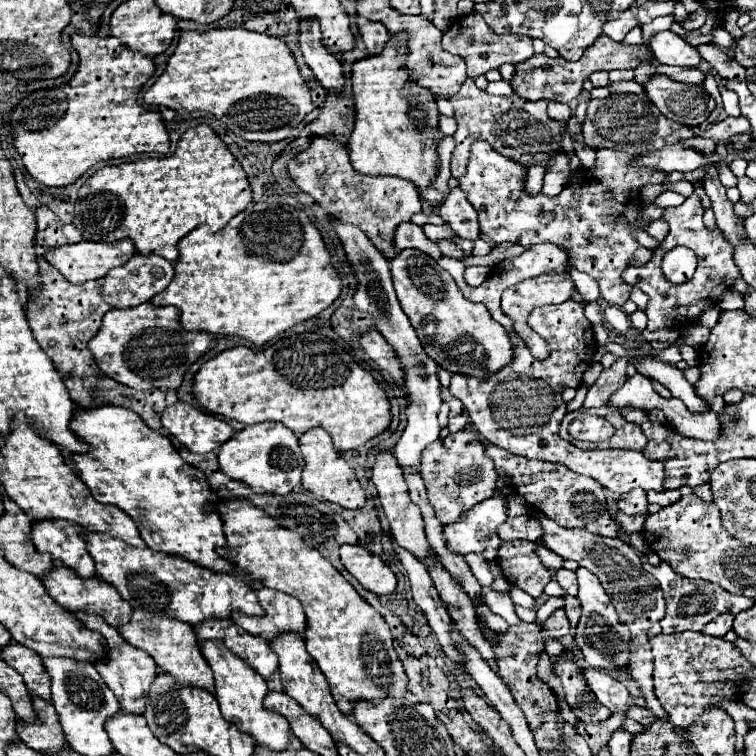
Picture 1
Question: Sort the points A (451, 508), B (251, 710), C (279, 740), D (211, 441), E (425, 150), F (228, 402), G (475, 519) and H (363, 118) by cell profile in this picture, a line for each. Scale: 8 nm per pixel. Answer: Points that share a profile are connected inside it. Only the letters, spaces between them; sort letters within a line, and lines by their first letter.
A
B C
D
E H
F
G

